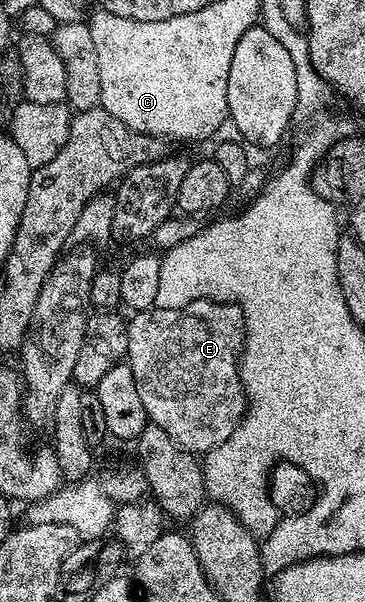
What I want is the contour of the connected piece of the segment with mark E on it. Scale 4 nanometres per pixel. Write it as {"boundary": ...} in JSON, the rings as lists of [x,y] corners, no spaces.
{"boundary":[[[202,298],[185,304],[179,310],[152,308],[132,313],[127,328],[125,361],[133,372],[133,380],[137,380],[137,393],[141,396],[141,404],[145,404],[148,423],[161,428],[182,450],[190,450],[196,456],[225,444],[245,417],[249,405],[239,379],[245,337],[241,308],[234,302]]]}

